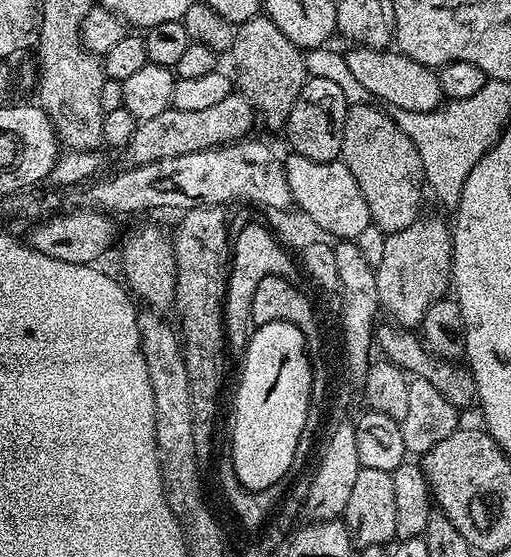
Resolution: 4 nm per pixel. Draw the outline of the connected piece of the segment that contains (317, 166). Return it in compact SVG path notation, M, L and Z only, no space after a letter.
M291 151L290 157L285 157L286 177L293 203L316 225L323 233L326 232L338 240L357 241L359 234L372 222L368 202L364 202L364 194L360 194L360 186L356 186L356 178L352 178L352 170L343 164L341 159L328 162L312 162L312 158L304 158L300 153Z

